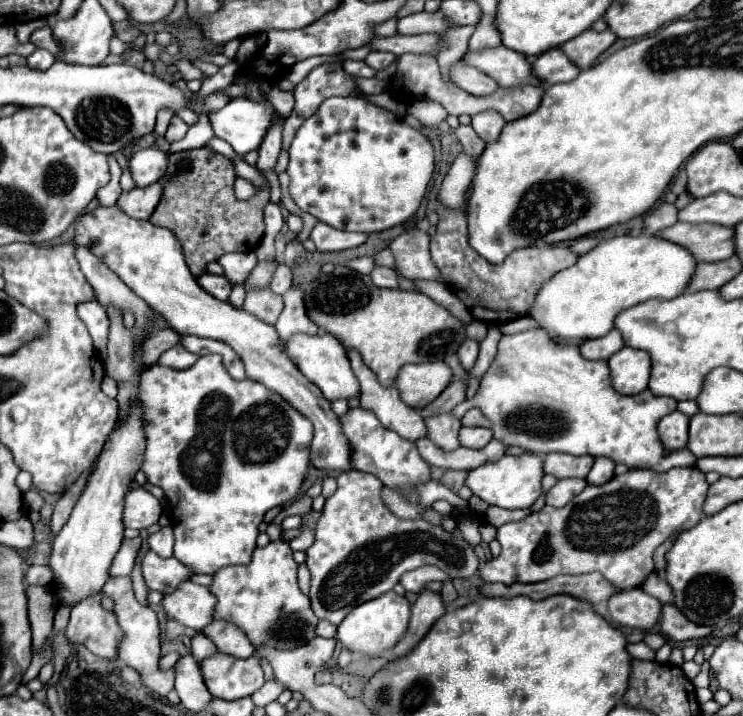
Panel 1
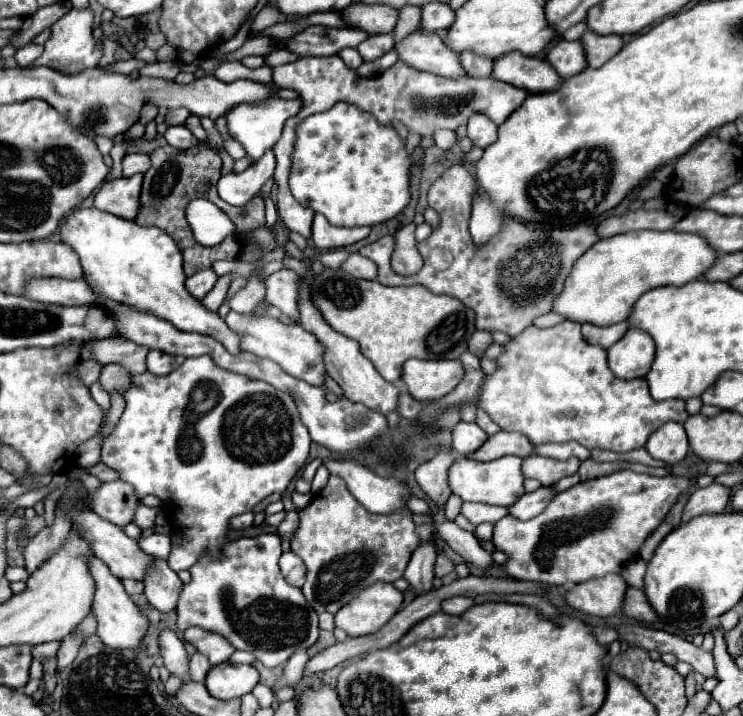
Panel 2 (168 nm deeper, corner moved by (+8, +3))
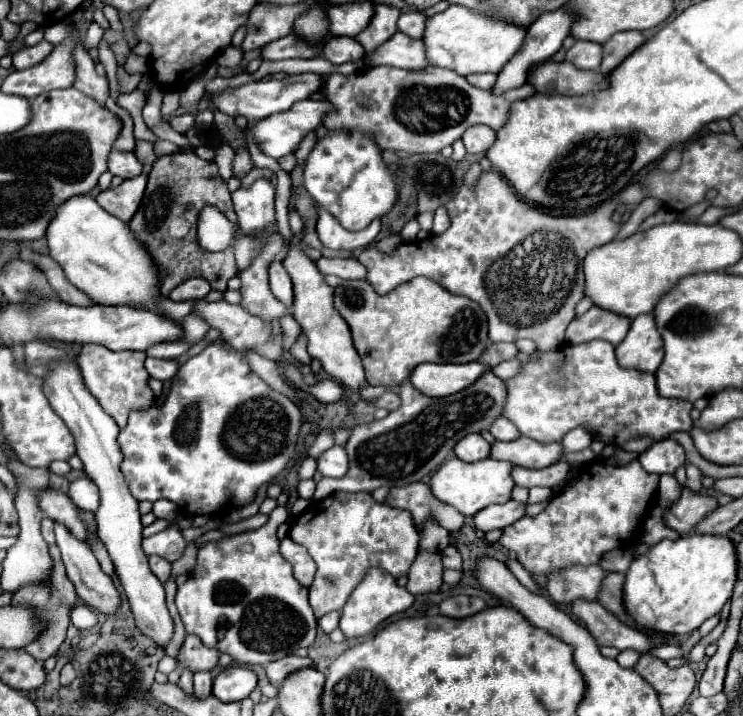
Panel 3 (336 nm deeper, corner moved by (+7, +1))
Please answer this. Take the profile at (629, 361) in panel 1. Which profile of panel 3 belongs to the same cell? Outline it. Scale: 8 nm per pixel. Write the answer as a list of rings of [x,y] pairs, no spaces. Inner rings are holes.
[[[652,313],[638,315],[632,321],[628,335],[616,347],[616,357],[622,367],[636,367],[654,373],[664,359],[664,341],[656,329]]]

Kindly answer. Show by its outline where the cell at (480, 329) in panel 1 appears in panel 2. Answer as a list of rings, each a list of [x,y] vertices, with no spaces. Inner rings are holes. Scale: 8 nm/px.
[[[475,331],[475,335],[469,339],[469,351],[481,357],[483,351],[485,351],[485,347],[491,345],[491,343],[493,341],[491,341],[491,335],[487,331]]]

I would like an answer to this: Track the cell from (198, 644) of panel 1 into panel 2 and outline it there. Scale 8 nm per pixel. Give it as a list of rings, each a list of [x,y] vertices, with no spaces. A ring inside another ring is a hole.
[[[195,653],[193,657],[191,657],[191,665],[189,665],[189,673],[191,673],[191,679],[193,681],[203,681],[205,679],[205,675],[207,675],[207,671],[209,671],[209,659],[203,655],[203,653]]]

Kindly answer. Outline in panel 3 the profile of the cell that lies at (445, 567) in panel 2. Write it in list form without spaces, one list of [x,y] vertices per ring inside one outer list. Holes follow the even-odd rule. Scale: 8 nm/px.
[[[452,545],[442,551],[442,561],[444,561],[446,569],[462,569],[462,557],[460,557],[458,549]]]

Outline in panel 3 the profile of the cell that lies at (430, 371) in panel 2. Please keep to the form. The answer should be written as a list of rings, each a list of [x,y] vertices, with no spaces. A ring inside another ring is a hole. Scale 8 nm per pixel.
[[[478,361],[464,365],[422,363],[412,371],[410,381],[420,393],[428,397],[448,397],[470,387],[470,383],[474,383],[480,375],[484,375],[490,369],[490,365]]]

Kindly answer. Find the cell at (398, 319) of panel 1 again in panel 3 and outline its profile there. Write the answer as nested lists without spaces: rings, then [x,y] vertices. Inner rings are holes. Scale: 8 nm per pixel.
[[[416,277],[408,283],[402,283],[388,295],[378,295],[368,281],[344,281],[344,285],[336,287],[334,291],[334,305],[350,325],[354,347],[362,359],[366,381],[370,385],[396,387],[406,377],[410,377],[416,365],[426,361],[432,361],[432,363],[476,361],[482,355],[482,351],[490,345],[488,321],[480,305],[468,297],[446,291],[442,285],[426,277]]]

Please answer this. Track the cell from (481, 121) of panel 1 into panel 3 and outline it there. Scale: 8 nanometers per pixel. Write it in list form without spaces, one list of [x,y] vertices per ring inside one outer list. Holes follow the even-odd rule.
[[[474,125],[462,135],[462,141],[468,153],[478,155],[478,153],[486,153],[494,145],[496,133],[486,125]]]

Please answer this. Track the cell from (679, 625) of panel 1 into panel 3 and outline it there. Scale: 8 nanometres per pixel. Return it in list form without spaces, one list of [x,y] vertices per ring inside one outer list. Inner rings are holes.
[[[608,573],[606,579],[602,581],[602,587],[598,593],[598,603],[602,603],[614,615],[624,615],[622,583],[624,583],[622,573]]]

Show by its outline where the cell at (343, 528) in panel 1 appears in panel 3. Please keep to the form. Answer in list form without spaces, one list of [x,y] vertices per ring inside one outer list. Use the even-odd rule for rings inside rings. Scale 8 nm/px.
[[[336,491],[322,501],[310,503],[310,507],[300,517],[296,517],[292,521],[288,535],[296,543],[304,545],[318,565],[314,583],[310,585],[310,605],[314,609],[316,619],[320,619],[322,615],[326,615],[330,611],[340,611],[344,607],[346,599],[350,597],[350,593],[362,581],[368,567],[382,567],[390,575],[400,577],[400,575],[408,573],[408,569],[410,569],[410,565],[418,553],[418,531],[414,527],[410,513],[400,511],[400,509],[392,509],[392,507],[382,505],[382,503],[376,503],[370,493]]]

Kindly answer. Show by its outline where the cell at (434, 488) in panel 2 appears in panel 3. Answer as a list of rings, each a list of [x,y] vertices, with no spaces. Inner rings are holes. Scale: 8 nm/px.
[[[434,521],[426,523],[424,529],[420,531],[420,549],[428,549],[428,551],[440,551],[446,549],[450,545],[448,539],[448,531],[442,529],[440,525],[436,525]]]

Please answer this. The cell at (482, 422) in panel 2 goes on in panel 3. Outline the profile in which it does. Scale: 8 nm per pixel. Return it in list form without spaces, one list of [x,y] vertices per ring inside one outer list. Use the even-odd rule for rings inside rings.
[[[506,417],[496,419],[494,425],[490,427],[490,433],[496,437],[496,441],[514,441],[520,437],[520,431]]]

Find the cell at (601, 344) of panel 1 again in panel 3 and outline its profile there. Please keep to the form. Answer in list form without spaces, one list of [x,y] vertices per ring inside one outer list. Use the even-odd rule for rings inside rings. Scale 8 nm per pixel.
[[[590,307],[584,315],[576,317],[566,331],[566,341],[570,345],[586,343],[592,339],[604,339],[618,345],[630,329],[630,319],[614,315],[612,311],[602,311],[602,307]]]

